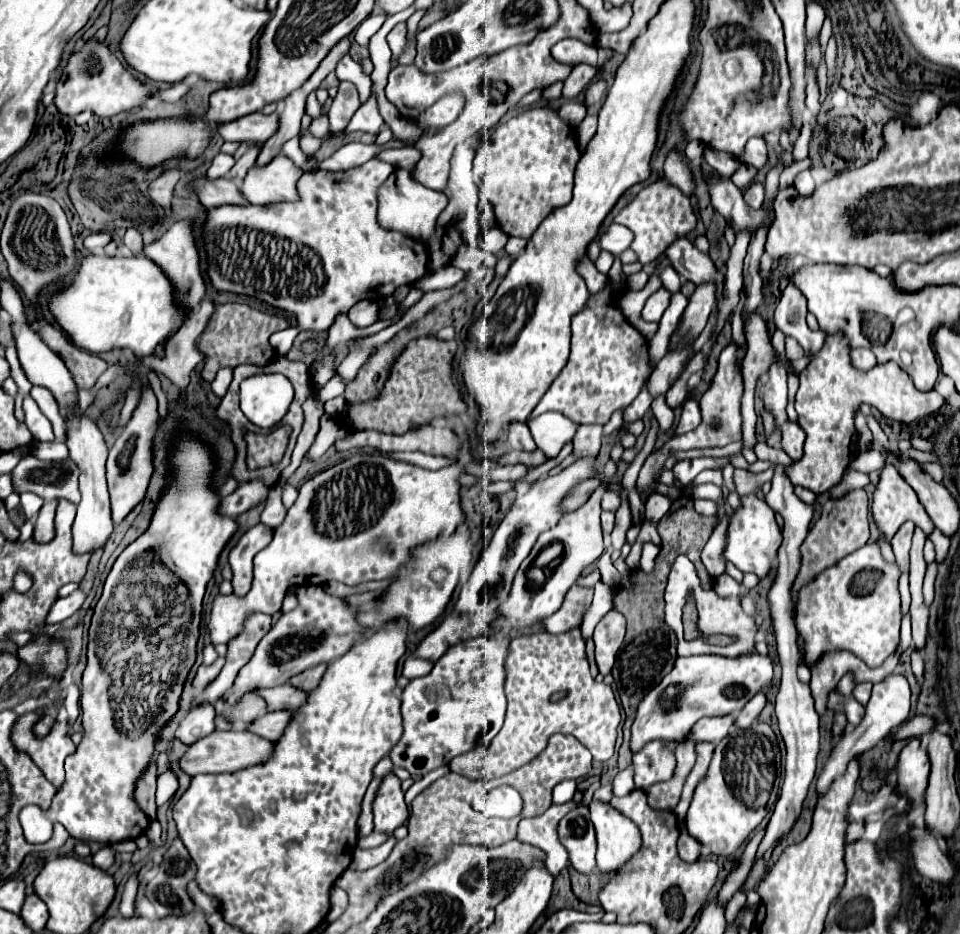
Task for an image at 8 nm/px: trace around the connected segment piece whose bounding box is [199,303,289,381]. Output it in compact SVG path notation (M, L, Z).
M225 303L225 305L217 305L209 327L205 329L205 333L199 339L199 349L205 353L205 367L201 377L205 381L215 379L215 373L221 367L237 367L241 363L251 363L251 365L265 365L275 357L275 351L269 347L269 335L275 331L281 331L289 327L289 323L281 317L273 317L273 315L265 315L249 305L243 303Z

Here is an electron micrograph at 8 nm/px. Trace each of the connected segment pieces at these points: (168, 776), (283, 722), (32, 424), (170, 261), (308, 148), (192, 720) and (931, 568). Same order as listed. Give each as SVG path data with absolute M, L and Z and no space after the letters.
M173 769L159 775L157 777L157 803L167 803L177 791L177 787L179 787L179 779Z
M271 711L271 713L263 715L261 719L257 719L253 725L249 725L249 731L257 733L269 741L277 741L277 739L281 739L287 725L289 725L289 711Z
M27 394L23 400L23 409L25 411L25 425L29 427L31 435L39 441L53 441L53 429L51 429L51 421L41 413L41 409L37 407L35 399Z
M193 219L177 221L159 241L145 245L145 255L149 259L153 259L165 271L165 275L175 283L179 303L183 303L189 309L193 309L207 295L207 281L203 277L201 265L199 265L201 257L199 257L199 247L197 247L193 223L195 223Z
M305 135L305 137L301 137L301 149L309 155L315 155L321 149L321 139L317 139L313 135Z
M203 703L201 707L195 707L187 715L187 719L181 723L181 727L177 729L177 739L181 739L187 745L195 743L197 739L203 739L205 735L209 735L209 733L215 731L213 719L215 719L213 705Z
M932 562L927 565L924 582L923 582L923 597L925 604L930 606L934 600L934 583L937 575L938 564L936 562Z

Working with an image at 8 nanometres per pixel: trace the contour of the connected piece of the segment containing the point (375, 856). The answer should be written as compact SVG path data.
M389 837L389 839L387 839L383 845L379 845L379 847L373 847L373 849L357 849L357 851L355 851L355 857L353 857L353 859L355 859L355 865L357 865L355 869L369 869L369 867L385 861L395 843L397 843L397 839L395 839L395 837Z

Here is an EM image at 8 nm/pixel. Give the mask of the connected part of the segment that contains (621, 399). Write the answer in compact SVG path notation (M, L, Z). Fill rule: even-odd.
M607 287L601 293L591 295L587 307L573 317L569 361L533 409L531 417L545 411L561 411L575 423L605 425L613 411L625 409L639 395L643 381L651 373L645 337L633 329L615 303L617 295Z

